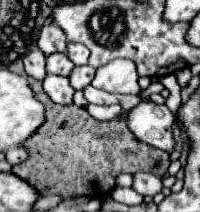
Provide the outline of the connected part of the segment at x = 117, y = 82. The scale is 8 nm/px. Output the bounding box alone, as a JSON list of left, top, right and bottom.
[91,59,141,95]

